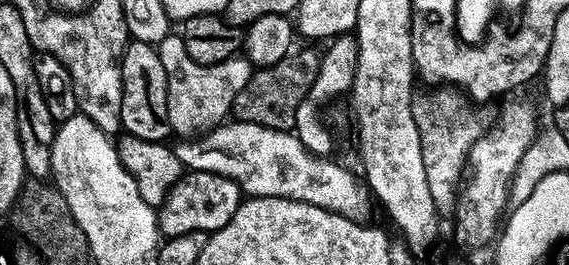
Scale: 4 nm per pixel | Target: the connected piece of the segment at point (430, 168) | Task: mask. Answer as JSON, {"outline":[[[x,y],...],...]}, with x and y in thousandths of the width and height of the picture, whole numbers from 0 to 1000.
{"outline":[[[772,325],[766,347],[750,347],[745,362],[731,358],[722,400],[740,513],[740,596],[747,611],[747,664],[752,672],[756,728],[761,732],[761,762],[772,792],[791,789],[798,774],[803,743],[800,691],[814,642],[817,649],[822,574],[845,509],[842,453],[828,426],[830,396],[812,358],[807,366],[786,332],[791,328]]]}

